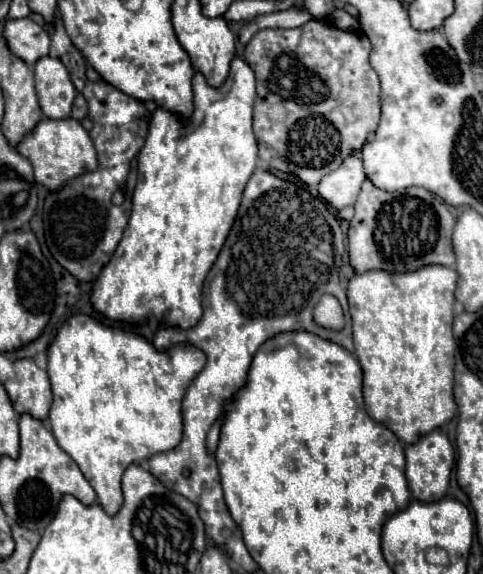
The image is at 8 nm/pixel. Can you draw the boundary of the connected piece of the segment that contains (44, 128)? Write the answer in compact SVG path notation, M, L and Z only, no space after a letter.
M43 117L33 131L29 131L17 145L17 151L27 157L35 171L35 181L47 189L59 189L65 181L79 173L87 173L97 165L97 153L89 133L73 117L65 119L47 119Z

